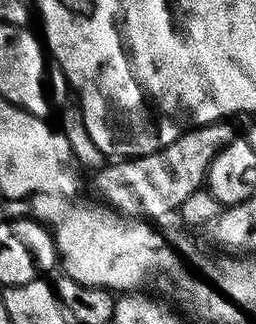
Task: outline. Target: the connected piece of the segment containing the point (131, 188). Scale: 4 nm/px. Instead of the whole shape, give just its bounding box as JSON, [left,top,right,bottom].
[92,120,234,223]

